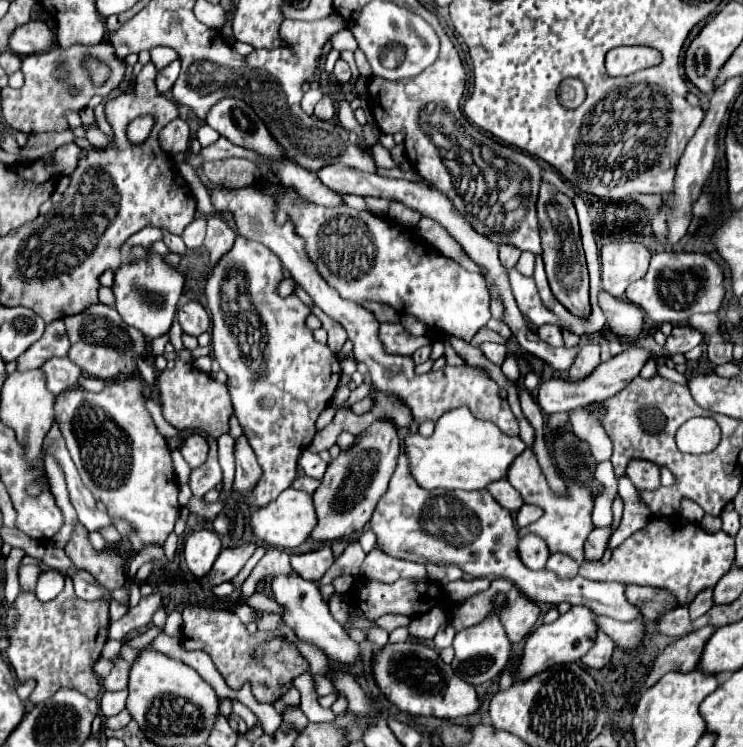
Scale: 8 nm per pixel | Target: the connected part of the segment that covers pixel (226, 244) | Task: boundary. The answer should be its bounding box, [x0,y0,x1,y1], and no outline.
[204,215,236,269]

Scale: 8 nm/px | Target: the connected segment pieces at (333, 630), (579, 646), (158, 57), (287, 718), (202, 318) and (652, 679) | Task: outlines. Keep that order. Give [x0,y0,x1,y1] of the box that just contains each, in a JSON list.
[[270,575,360,667],[514,605,598,681],[150,47,178,69],[282,707,308,731],[178,301,210,337],[646,625,716,687]]

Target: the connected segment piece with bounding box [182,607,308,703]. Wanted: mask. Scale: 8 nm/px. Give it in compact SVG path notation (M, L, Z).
M186 607L182 611L184 629L182 645L186 651L206 651L218 673L224 677L226 685L234 691L242 689L244 683L252 685L252 695L258 703L272 703L280 693L292 687L292 679L308 671L308 663L296 651L292 643L284 637L274 637L270 633L248 635L246 625L236 613L226 609L206 609L206 607Z

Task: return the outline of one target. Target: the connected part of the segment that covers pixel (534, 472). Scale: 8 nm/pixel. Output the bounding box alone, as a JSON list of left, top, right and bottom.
[508,449,594,563]

